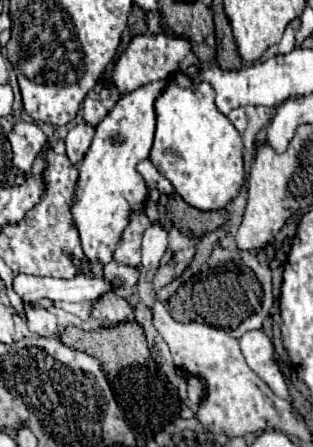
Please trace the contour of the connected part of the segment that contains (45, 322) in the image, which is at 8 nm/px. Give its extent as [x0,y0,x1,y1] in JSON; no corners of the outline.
[25,303,59,337]

